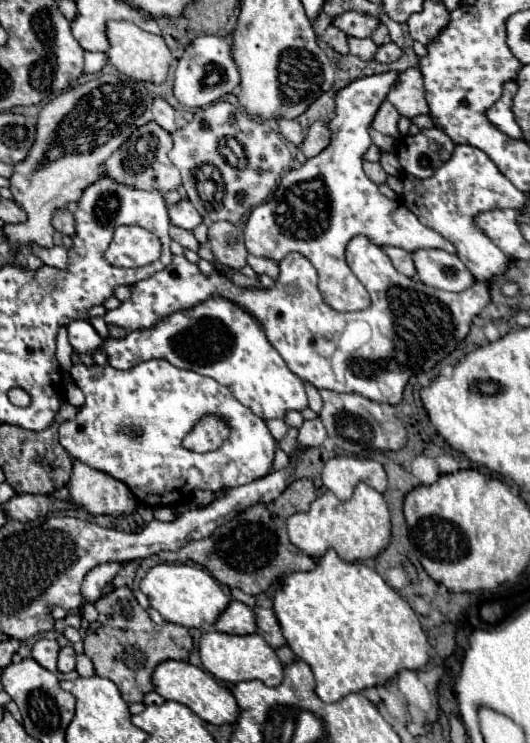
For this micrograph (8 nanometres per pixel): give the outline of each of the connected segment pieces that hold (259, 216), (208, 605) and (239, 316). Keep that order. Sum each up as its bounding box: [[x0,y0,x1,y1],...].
[[244,70,454,312],[140,564,230,628],[102,298,308,420]]

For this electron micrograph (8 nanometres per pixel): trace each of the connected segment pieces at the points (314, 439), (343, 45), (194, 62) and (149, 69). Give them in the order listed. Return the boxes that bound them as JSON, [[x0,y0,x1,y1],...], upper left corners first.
[[298,418,326,452],[322,24,348,54],[174,34,240,108],[106,20,172,84]]

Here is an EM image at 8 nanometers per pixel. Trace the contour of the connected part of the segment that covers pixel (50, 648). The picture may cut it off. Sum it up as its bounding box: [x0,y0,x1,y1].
[32,640,60,672]

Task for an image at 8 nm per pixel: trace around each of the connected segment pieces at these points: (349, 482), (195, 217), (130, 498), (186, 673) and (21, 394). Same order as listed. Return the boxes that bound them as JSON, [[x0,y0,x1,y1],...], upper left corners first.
[[322,456,388,500],[168,200,202,230],[68,460,136,516],[152,660,238,724],[8,388,30,408]]

